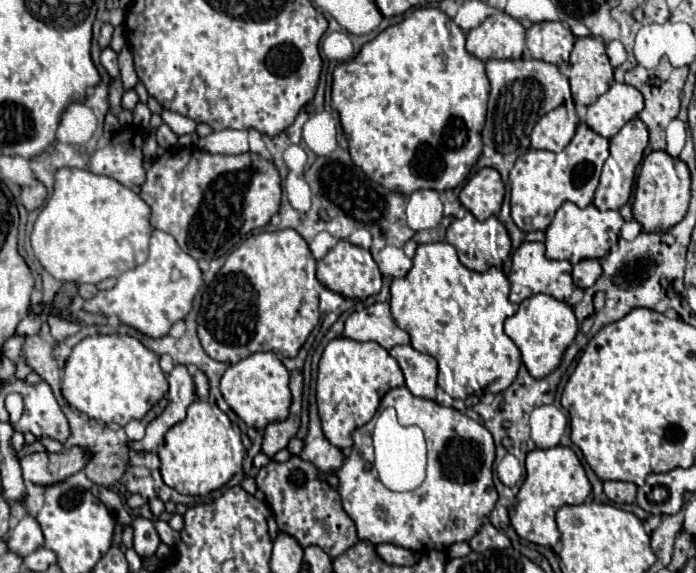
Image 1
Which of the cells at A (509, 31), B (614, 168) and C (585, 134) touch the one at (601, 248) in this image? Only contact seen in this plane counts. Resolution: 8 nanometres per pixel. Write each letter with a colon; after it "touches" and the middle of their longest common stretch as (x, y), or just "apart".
A: apart
B: touches (603, 210)
C: touches (561, 205)

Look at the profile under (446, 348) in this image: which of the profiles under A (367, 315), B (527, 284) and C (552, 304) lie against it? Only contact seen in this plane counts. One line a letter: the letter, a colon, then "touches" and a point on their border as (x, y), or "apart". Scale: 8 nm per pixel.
A: touches (397, 324)
B: touches (509, 292)
C: touches (511, 338)

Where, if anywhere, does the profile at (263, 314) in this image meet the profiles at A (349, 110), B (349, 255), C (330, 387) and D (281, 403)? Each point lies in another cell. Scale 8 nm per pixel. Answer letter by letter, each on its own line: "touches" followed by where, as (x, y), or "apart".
A: apart
B: touches (317, 278)
C: apart
D: touches (254, 353)

